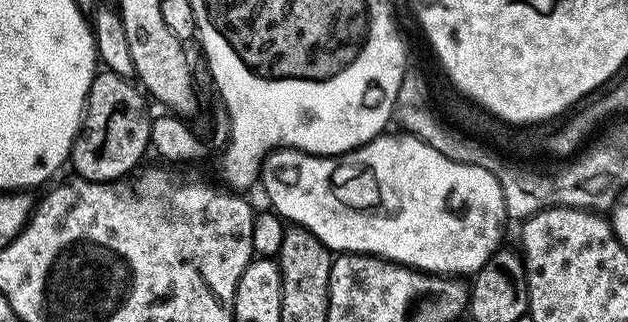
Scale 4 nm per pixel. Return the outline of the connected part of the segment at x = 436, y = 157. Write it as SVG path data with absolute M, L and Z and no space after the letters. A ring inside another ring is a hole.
M385 133L364 144L363 147L355 151L348 152L339 161L332 157L321 157L319 155L305 155L302 151L291 149L280 149L269 154L266 160L266 170L262 175L262 187L268 194L268 199L272 202L272 207L284 219L292 219L295 226L305 227L318 241L322 241L333 253L359 253L365 257L379 257L387 259L393 263L407 265L421 273L435 273L440 277L453 277L452 275L475 276L481 271L496 254L501 246L500 238L504 235L504 221L509 218L507 206L503 199L502 185L499 178L492 171L479 168L478 165L459 163L452 161L449 157L444 157L437 149L434 149L423 140L407 133L400 133L400 136Z

